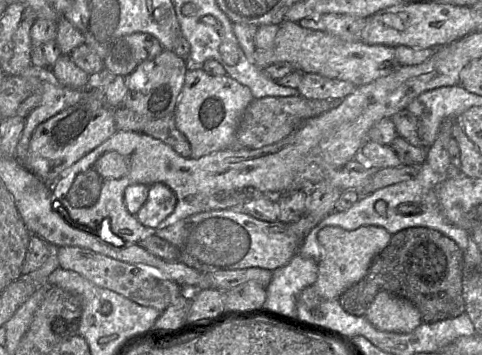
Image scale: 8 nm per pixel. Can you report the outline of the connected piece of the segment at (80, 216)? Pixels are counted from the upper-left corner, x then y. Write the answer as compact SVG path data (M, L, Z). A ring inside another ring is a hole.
M436 49L427 60L420 64L401 66L398 69L399 72L409 73L409 76L383 89L377 95L373 95L373 92L369 95L369 89L364 89L364 86L356 87L351 94L344 98L343 102L337 108L308 119L299 128L279 142L257 149L229 147L199 158L184 158L176 153L169 145L146 134L132 131L116 131L106 141L61 173L59 178L52 185L53 207L68 221L74 223L82 230L97 236L104 242L115 246L123 246L124 244L137 244L155 235L159 229L170 226L178 220L193 214L218 209L238 209L242 203L260 194L272 196L280 195L289 190L293 181L294 169L298 166L298 162L303 160L306 156L311 155L314 151L315 155L320 155L321 144L334 134L336 138L336 132L341 125L353 120L366 108L374 107L385 98L389 92L395 91L404 82L431 72L435 68L438 60ZM111 151L115 151L130 159L131 166L129 172L121 178L102 179L99 198L92 206L87 208L73 207L68 200L68 191L76 176L92 168L93 164L100 156ZM243 188L245 189L243 193L236 195L237 191Z

